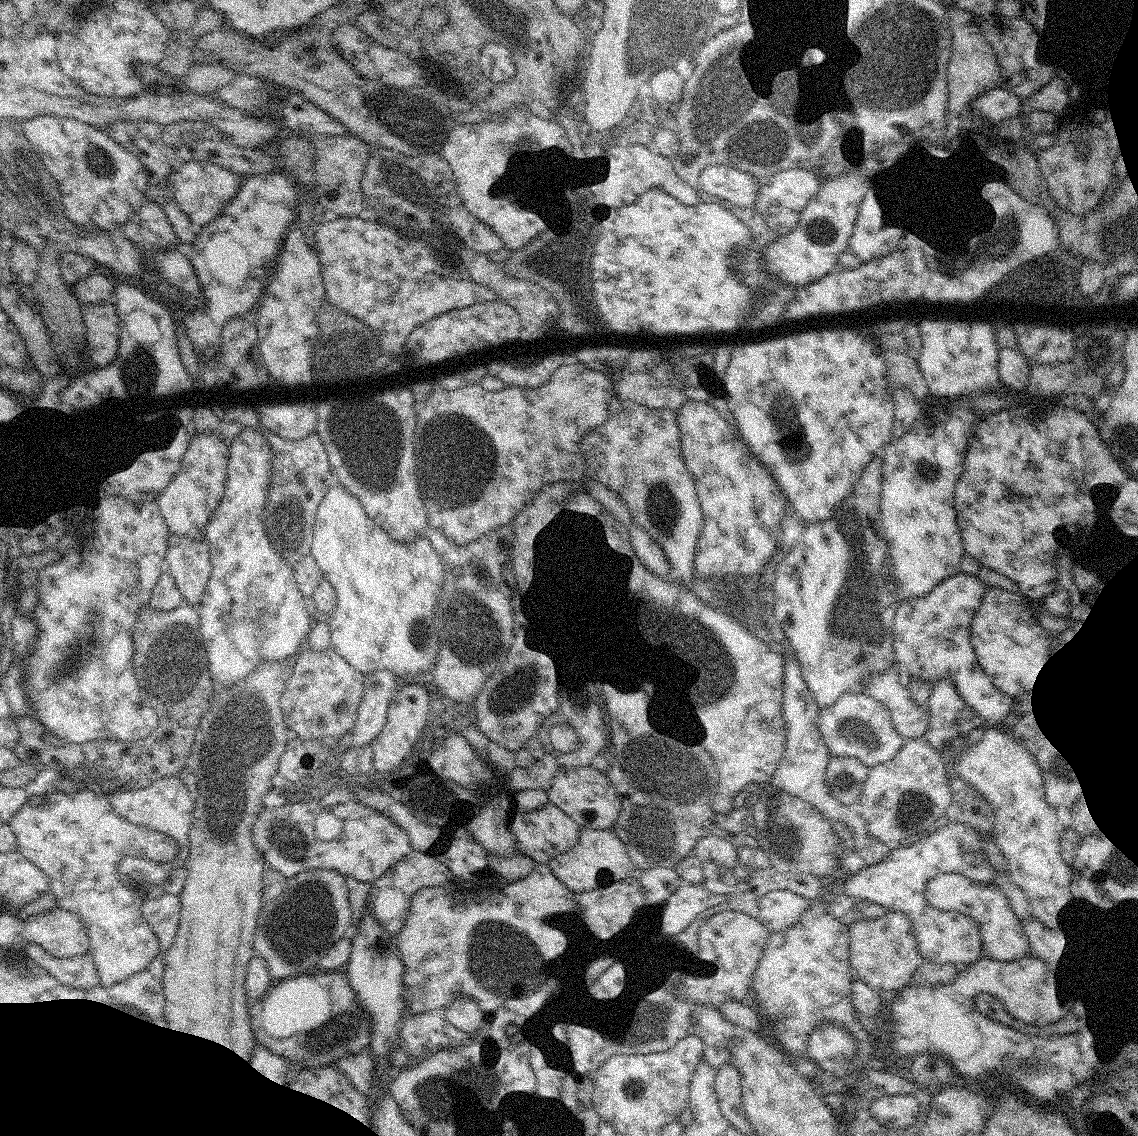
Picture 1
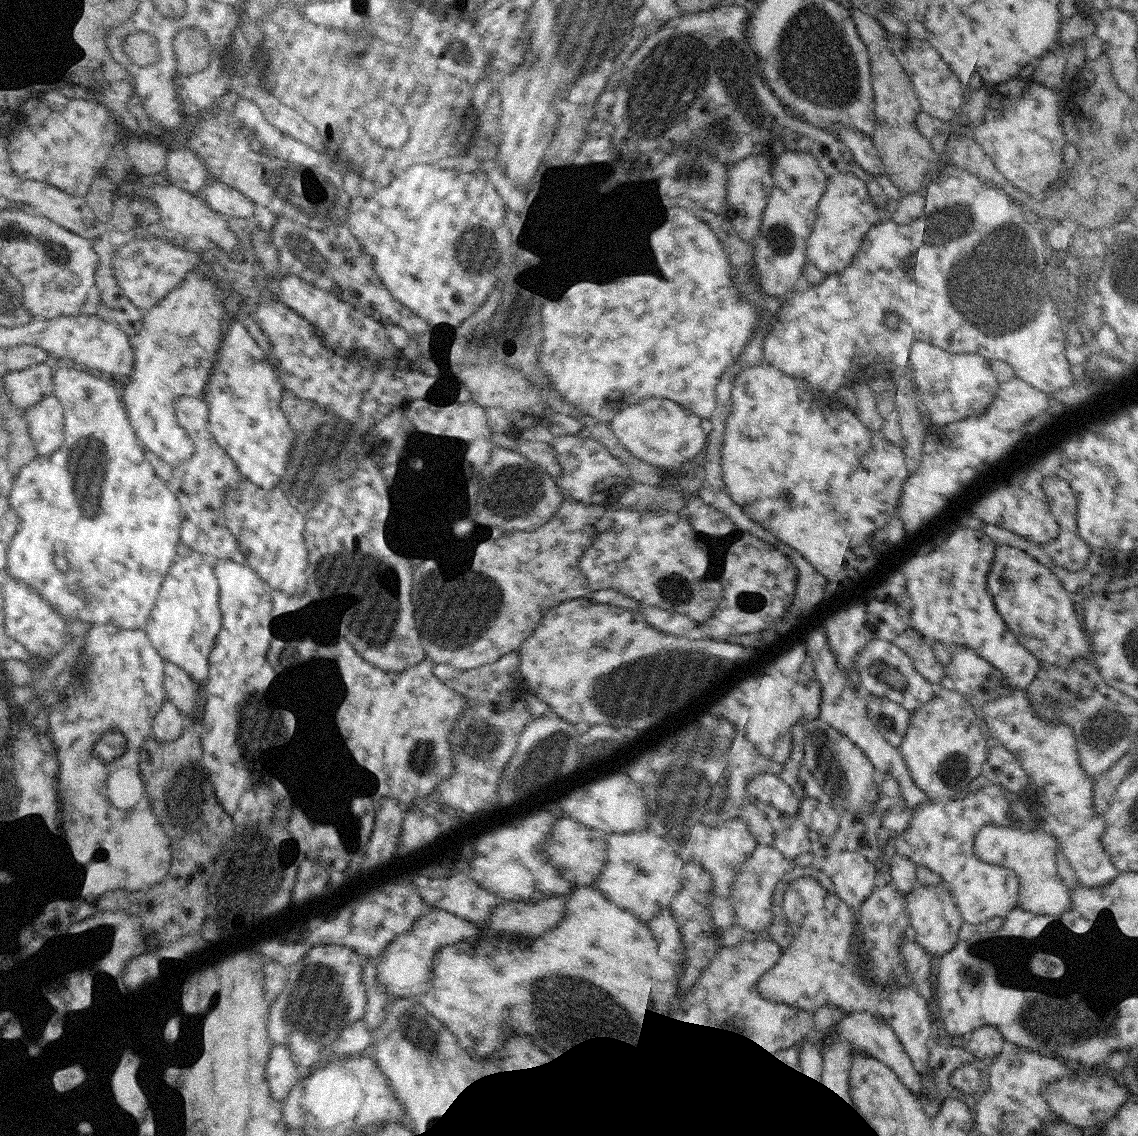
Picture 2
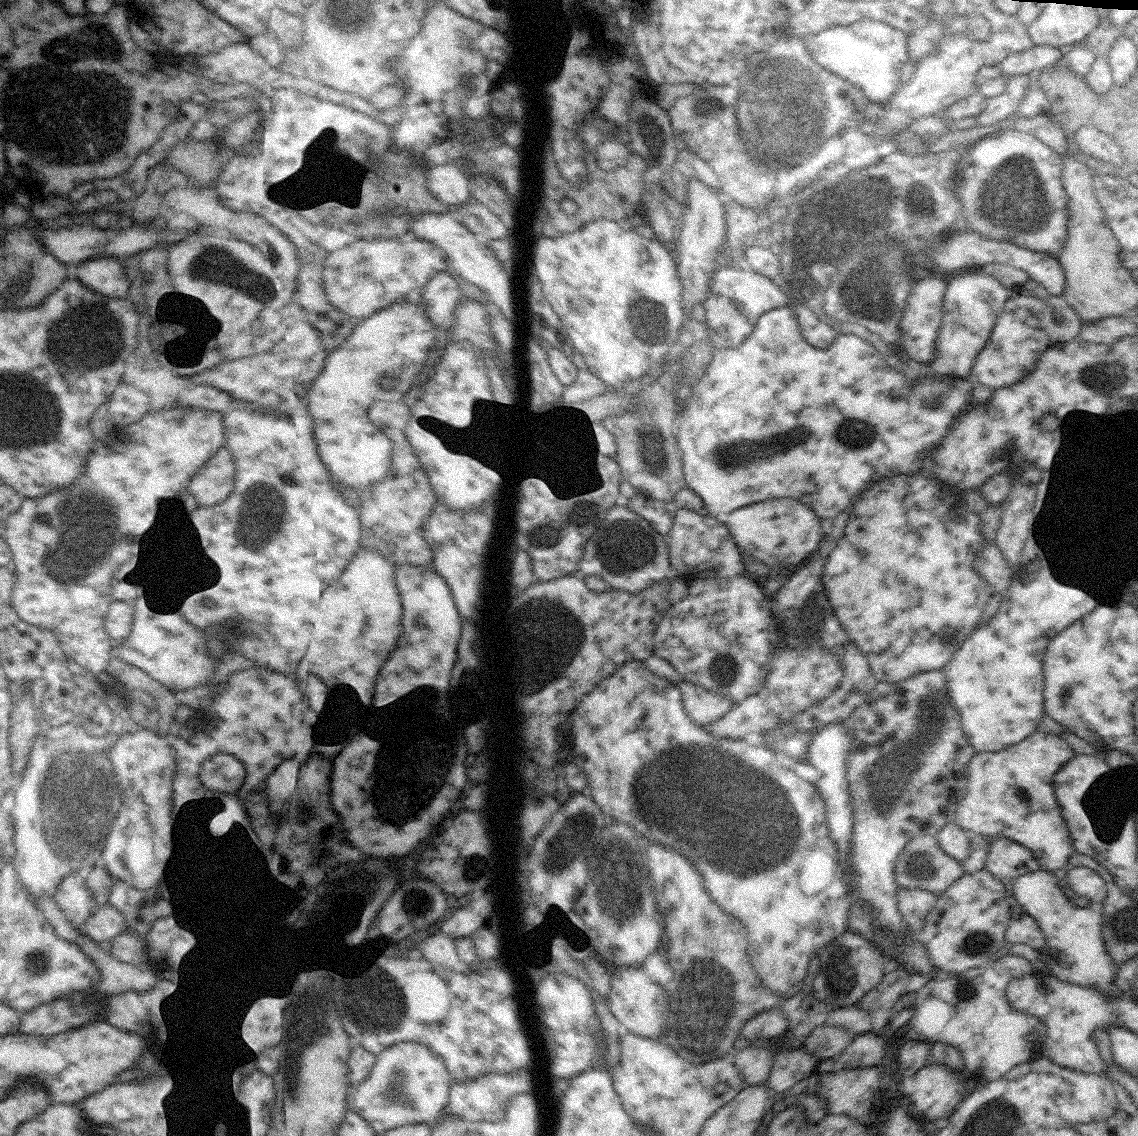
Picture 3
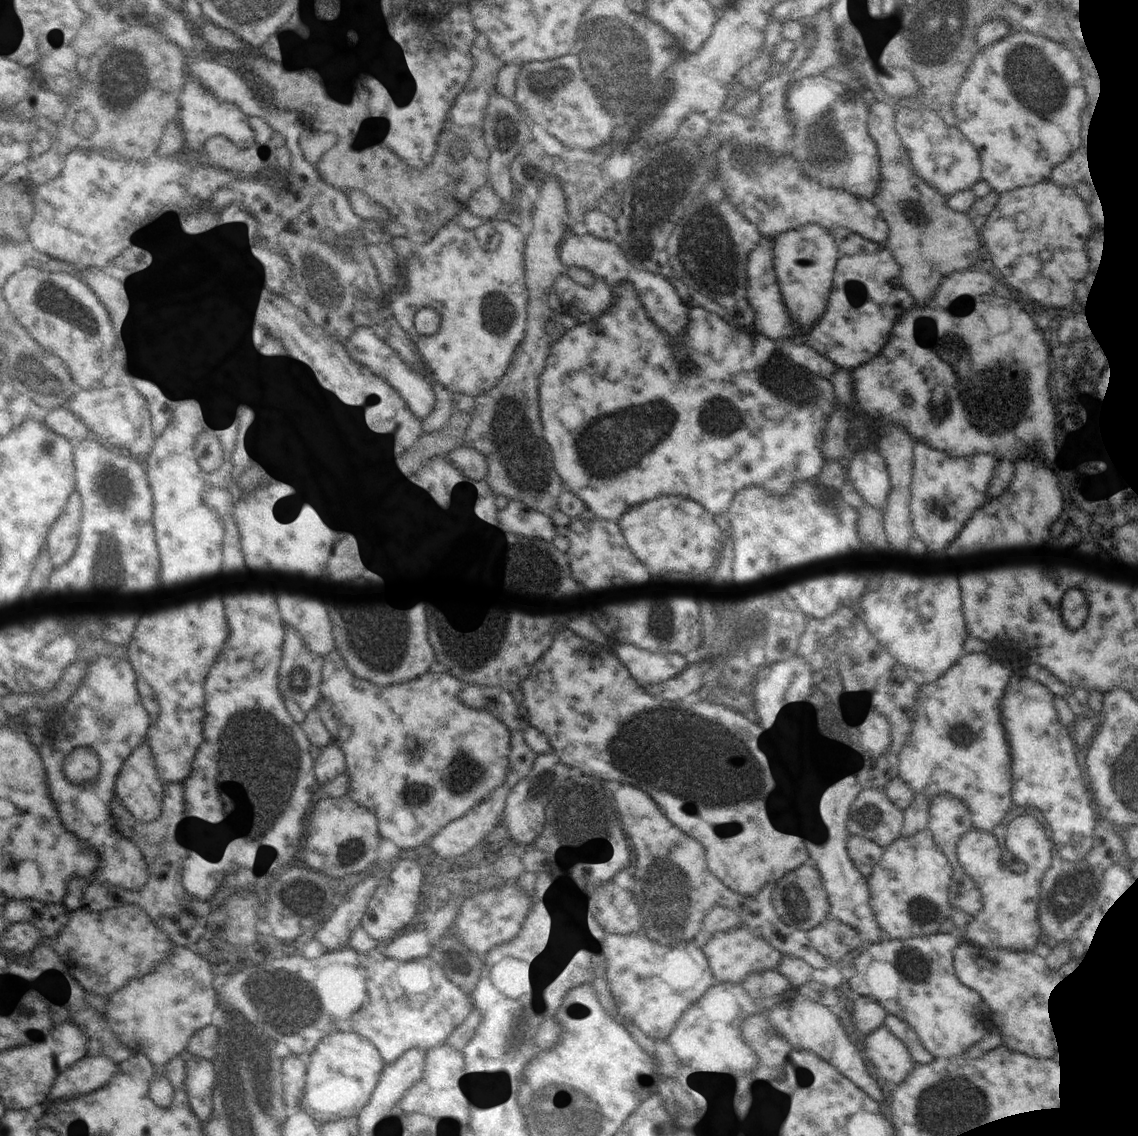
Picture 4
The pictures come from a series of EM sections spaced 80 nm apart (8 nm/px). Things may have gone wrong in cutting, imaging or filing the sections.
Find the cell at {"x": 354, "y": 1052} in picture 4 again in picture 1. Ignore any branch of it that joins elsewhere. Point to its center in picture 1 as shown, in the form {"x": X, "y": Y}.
{"x": 297, "y": 928}

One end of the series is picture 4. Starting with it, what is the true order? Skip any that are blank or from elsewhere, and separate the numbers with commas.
4, 3, 2, 1

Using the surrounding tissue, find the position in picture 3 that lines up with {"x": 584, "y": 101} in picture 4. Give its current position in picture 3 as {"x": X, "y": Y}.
{"x": 742, "y": 134}

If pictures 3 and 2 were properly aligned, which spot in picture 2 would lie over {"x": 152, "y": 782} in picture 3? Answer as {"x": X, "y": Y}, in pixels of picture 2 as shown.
{"x": 41, "y": 770}

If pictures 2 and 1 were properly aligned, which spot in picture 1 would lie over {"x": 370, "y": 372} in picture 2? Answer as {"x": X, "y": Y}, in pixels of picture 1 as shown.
{"x": 419, "y": 277}

